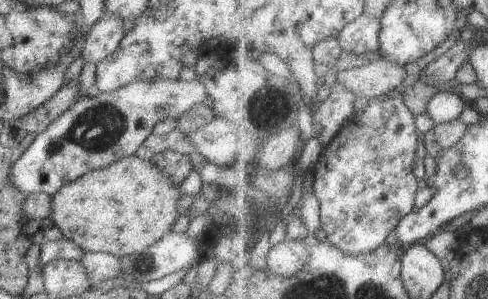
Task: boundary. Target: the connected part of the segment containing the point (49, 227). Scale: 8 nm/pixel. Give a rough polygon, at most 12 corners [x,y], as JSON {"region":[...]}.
{"region":[[49,217],[28,221],[21,233],[30,240],[30,267],[38,267],[45,243],[62,238]]}

